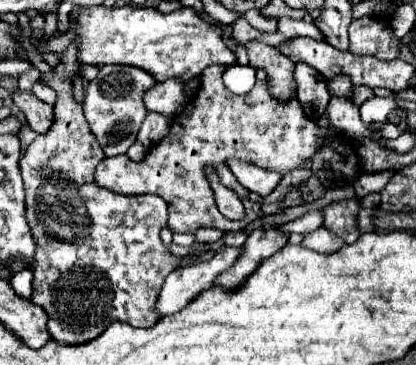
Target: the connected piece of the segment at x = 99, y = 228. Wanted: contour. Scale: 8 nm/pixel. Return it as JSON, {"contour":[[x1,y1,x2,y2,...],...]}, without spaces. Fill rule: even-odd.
{"contour":[[74,46,70,54,62,54,60,64,50,74,40,74,40,82,56,92,54,114,56,120,50,132,40,134,20,160,20,172,26,188,26,216,36,242,34,264,34,294,32,302,42,306,48,314,48,324,54,324,54,340,60,344,86,344,100,336,110,322,126,322,130,326,154,326,158,316,154,304,164,286,166,276,180,262,172,256,160,240,160,230,168,220,168,206,158,196,122,196,94,184,94,170,104,158,88,122,82,114,82,104,74,98,72,82,80,72,80,62,74,58]]}

